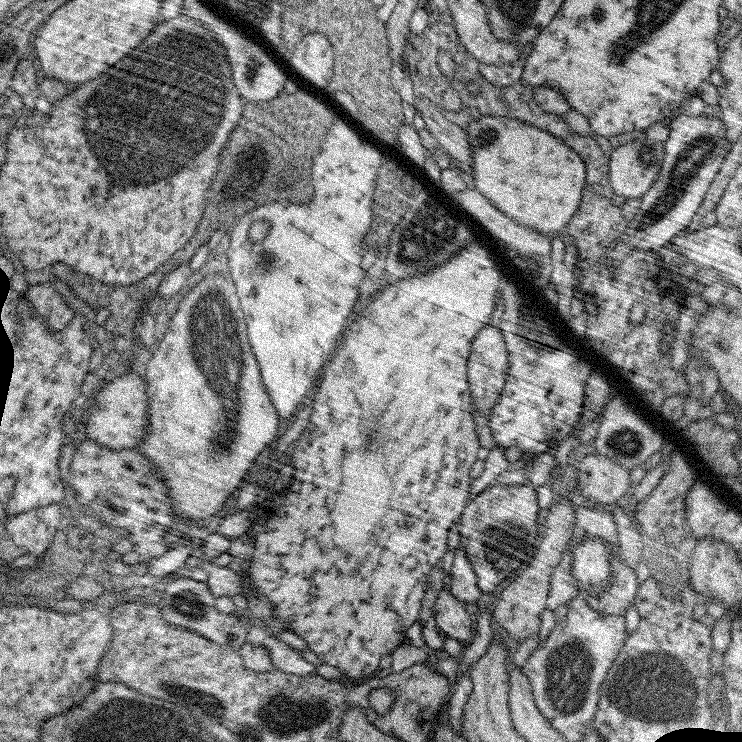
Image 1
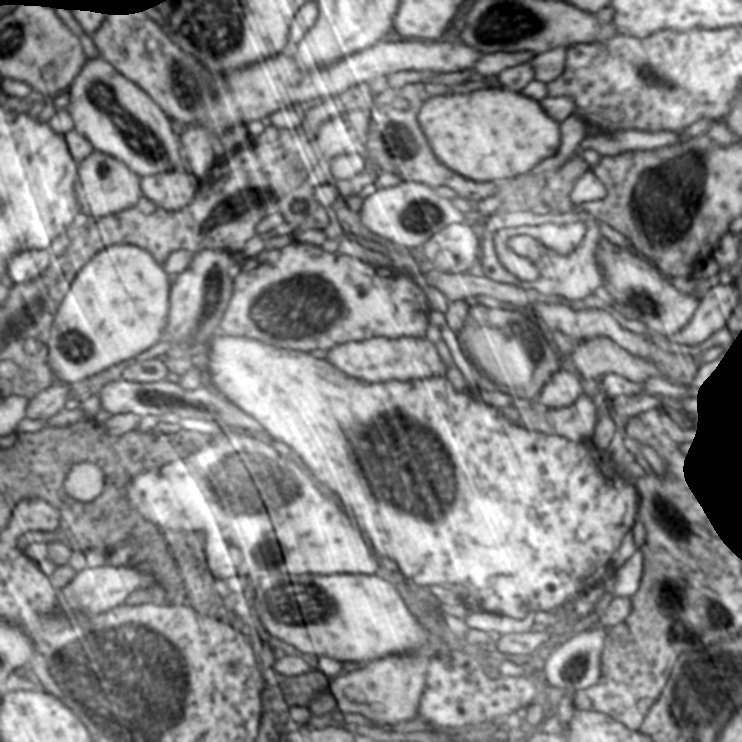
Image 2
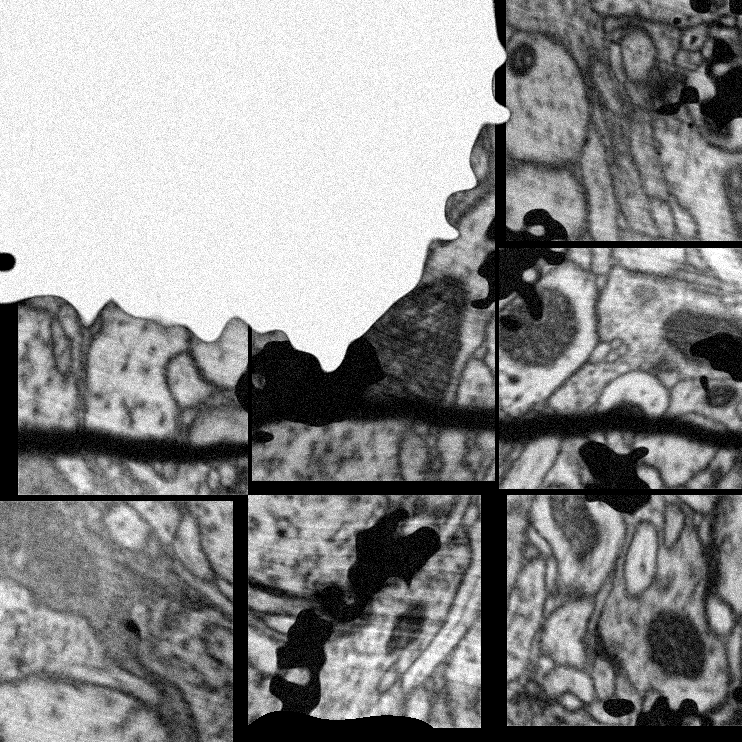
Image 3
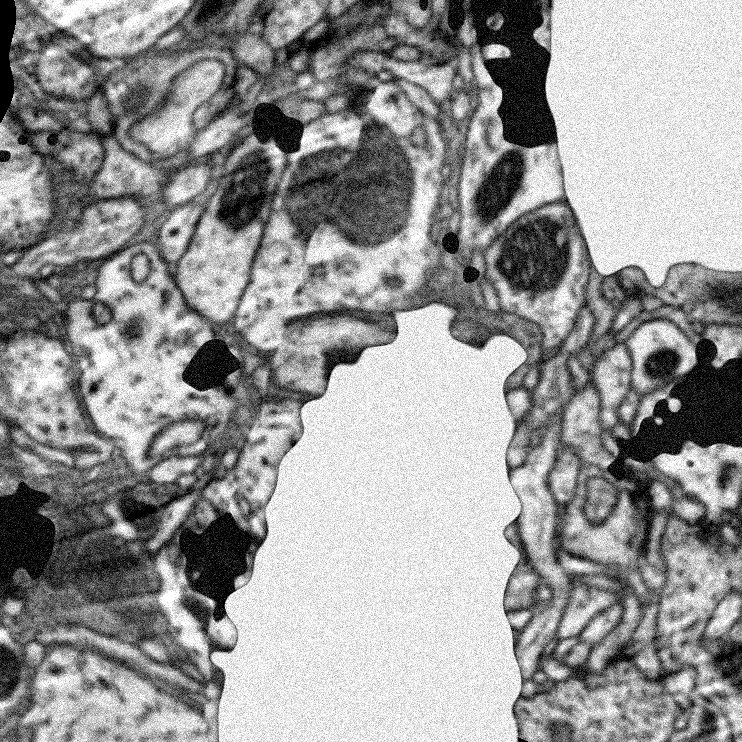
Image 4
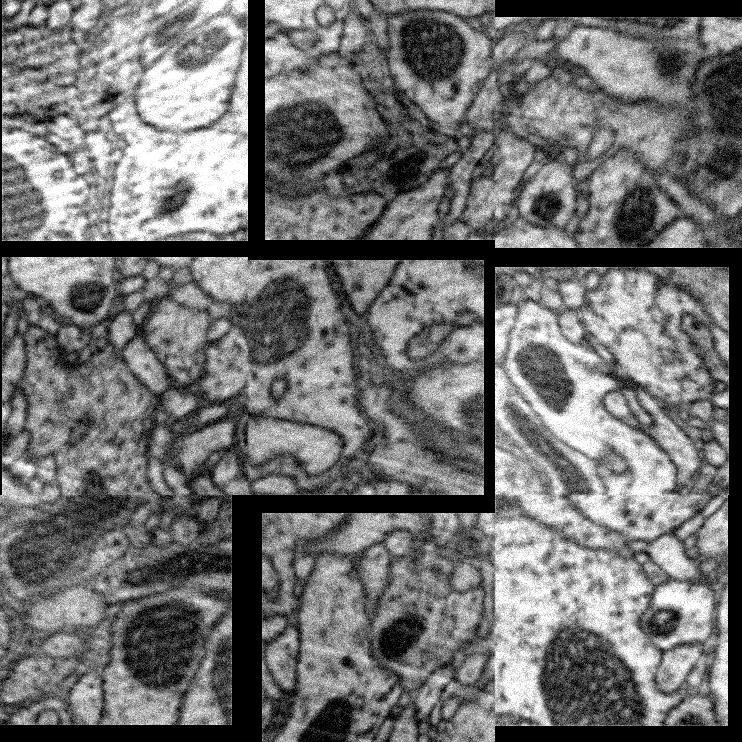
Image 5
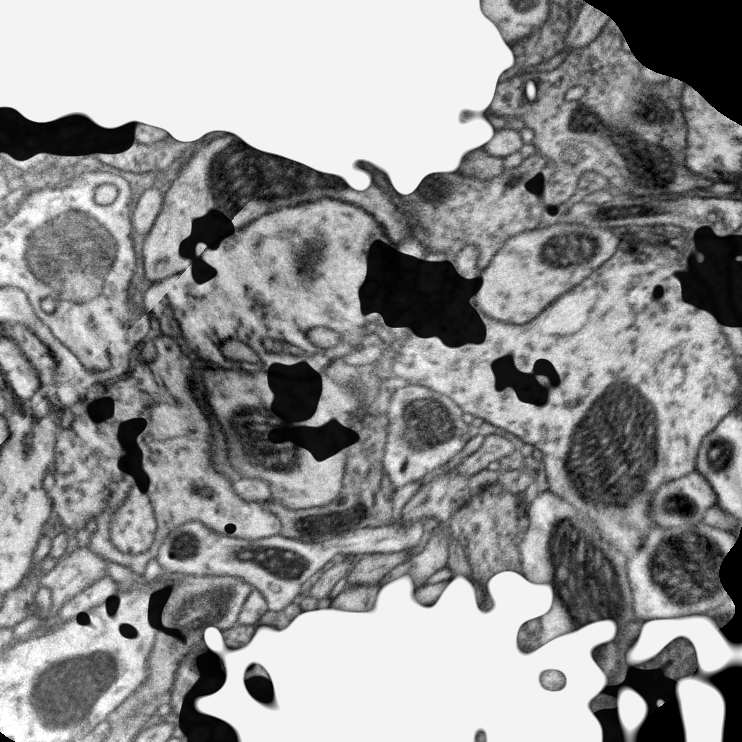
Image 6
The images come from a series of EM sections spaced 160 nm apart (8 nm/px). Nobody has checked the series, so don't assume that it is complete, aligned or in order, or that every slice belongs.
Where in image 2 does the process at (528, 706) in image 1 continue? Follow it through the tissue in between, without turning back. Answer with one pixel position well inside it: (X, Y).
(712, 315)

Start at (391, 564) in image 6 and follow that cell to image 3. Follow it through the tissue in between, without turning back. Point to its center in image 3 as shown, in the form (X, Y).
(539, 455)

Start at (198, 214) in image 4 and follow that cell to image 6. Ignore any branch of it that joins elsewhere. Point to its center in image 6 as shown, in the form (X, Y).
(148, 207)

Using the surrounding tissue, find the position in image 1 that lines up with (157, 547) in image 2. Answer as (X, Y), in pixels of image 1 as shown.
(298, 141)

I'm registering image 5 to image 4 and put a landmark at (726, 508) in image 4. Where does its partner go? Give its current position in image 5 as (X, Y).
(91, 329)

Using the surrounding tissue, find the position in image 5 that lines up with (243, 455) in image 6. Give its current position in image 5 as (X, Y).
(305, 142)

